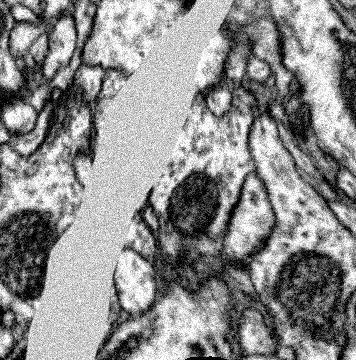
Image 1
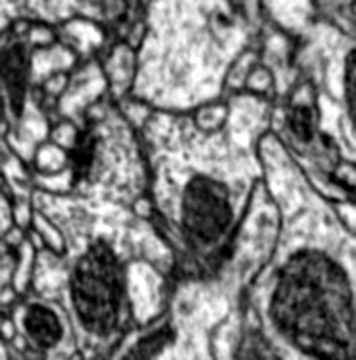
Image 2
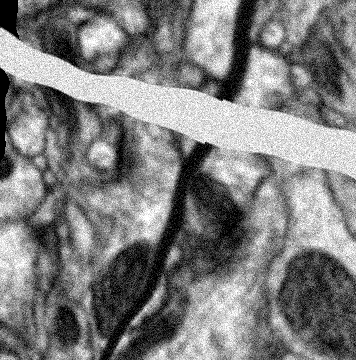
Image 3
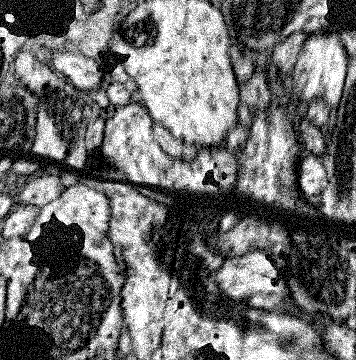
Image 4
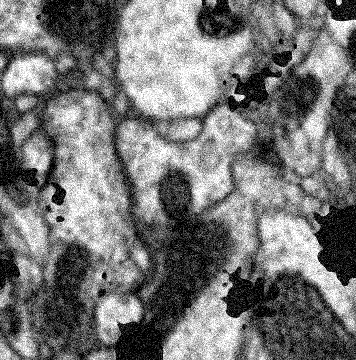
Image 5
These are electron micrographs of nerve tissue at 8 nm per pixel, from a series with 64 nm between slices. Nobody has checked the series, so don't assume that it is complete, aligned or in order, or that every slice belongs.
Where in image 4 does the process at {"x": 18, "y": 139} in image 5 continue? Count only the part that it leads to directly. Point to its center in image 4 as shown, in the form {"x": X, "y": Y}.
{"x": 312, "y": 140}

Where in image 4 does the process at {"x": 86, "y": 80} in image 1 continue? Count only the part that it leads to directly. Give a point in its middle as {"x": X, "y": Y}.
{"x": 236, "y": 137}

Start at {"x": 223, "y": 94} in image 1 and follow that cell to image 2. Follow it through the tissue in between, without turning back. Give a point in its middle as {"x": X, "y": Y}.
{"x": 210, "y": 118}

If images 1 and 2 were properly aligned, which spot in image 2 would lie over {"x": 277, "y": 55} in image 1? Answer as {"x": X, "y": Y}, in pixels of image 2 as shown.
{"x": 275, "y": 62}

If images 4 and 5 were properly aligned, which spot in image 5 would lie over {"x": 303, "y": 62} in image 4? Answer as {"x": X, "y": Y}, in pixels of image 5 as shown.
{"x": 46, "y": 69}

